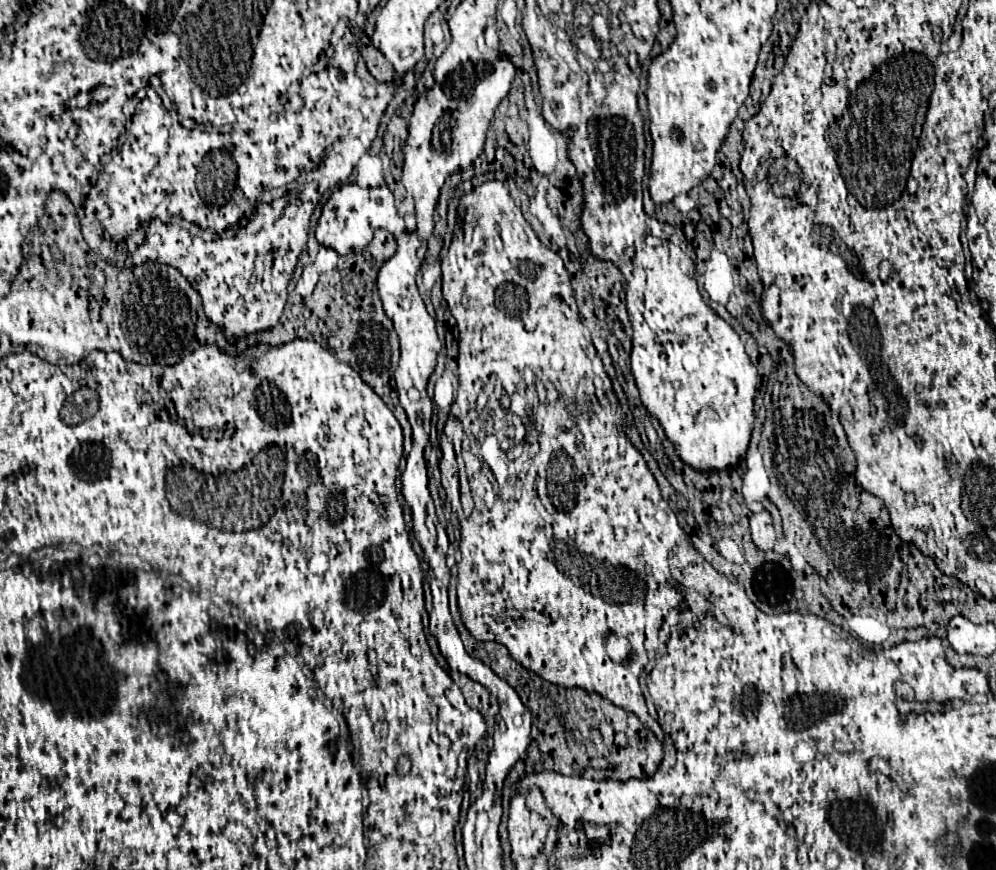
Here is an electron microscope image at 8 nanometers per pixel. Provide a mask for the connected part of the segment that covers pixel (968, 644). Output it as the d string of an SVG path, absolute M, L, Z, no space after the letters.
M956 615L948 623L948 641L956 653L978 653L980 651L980 627L970 623L966 617Z

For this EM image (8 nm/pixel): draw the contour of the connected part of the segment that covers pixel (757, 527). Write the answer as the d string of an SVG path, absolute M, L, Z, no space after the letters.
M768 511L750 515L750 535L752 535L754 545L760 551L772 551L774 541L776 541L776 533L774 533L772 517Z

